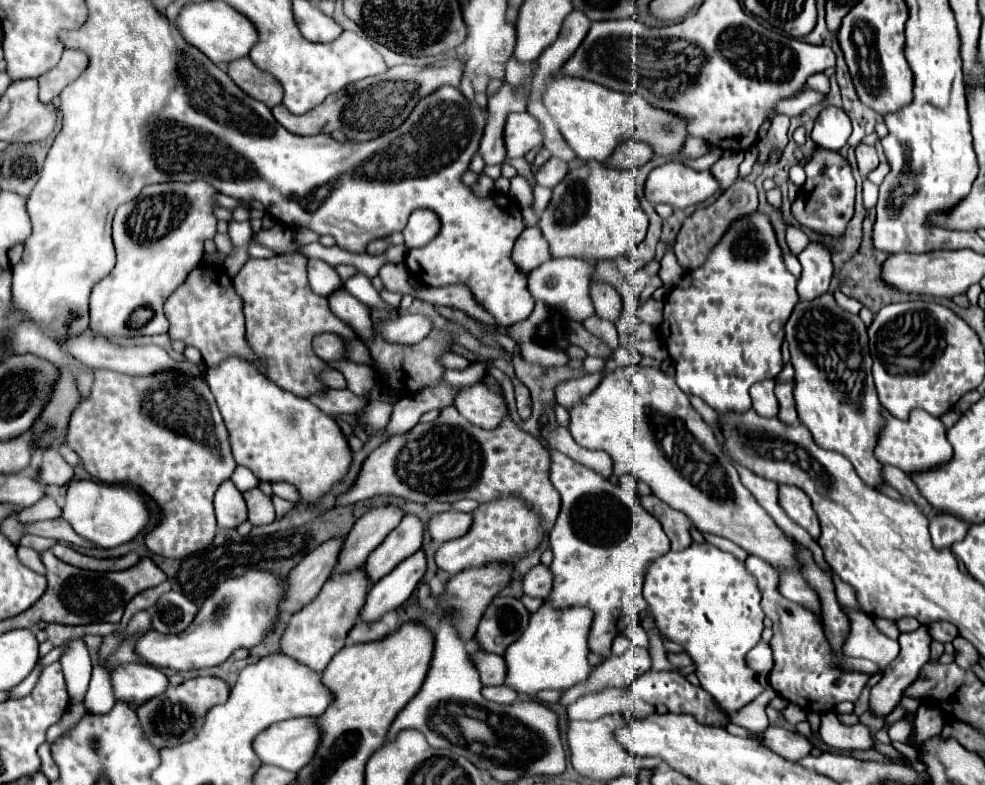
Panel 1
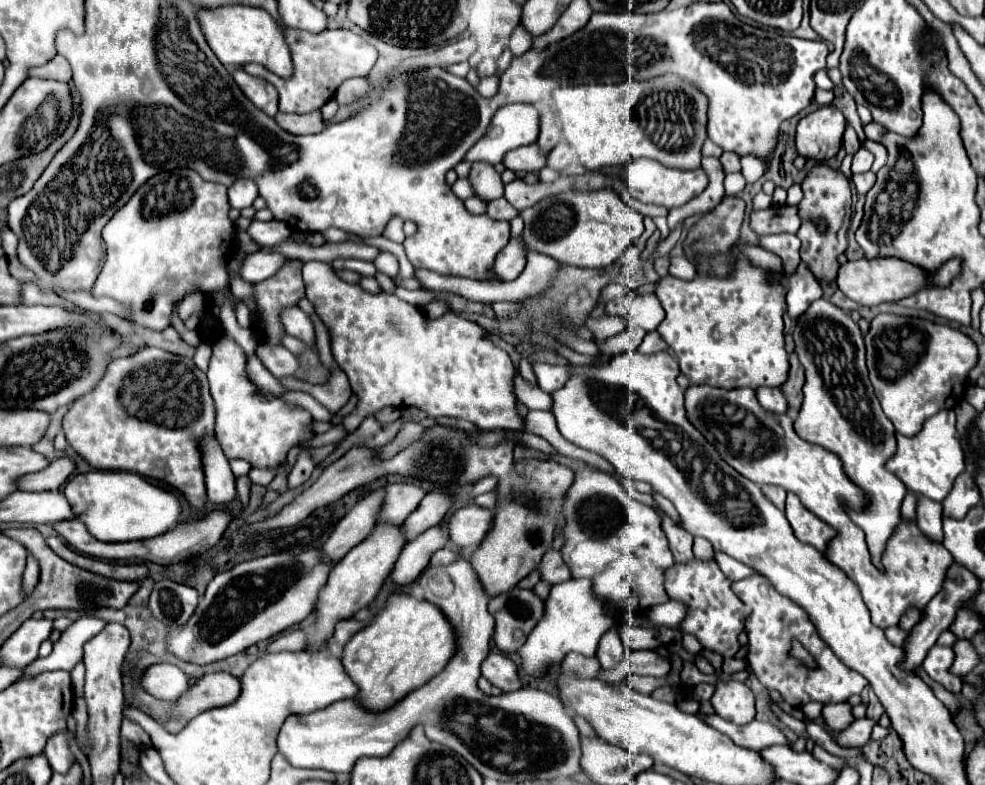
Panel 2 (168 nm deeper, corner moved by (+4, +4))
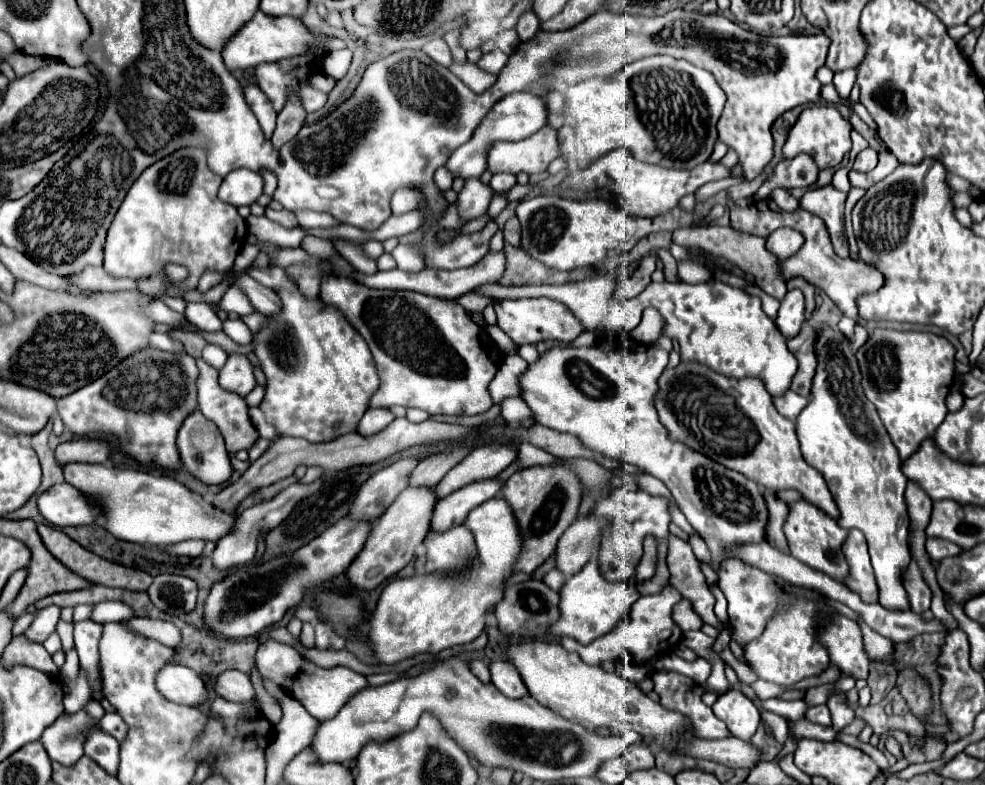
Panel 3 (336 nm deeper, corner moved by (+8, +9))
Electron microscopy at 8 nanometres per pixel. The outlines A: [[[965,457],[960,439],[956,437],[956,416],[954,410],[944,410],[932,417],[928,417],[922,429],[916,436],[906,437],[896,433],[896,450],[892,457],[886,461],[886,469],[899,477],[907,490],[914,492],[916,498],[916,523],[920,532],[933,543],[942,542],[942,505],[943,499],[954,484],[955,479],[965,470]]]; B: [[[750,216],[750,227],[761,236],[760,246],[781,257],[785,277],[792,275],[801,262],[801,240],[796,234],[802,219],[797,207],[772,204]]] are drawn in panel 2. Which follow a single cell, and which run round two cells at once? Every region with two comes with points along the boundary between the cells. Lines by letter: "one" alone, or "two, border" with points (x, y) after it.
A: two, border (914, 492), (927, 496), (940, 502)
B: two, border (795, 234), (780, 232), (766, 234), (761, 237)

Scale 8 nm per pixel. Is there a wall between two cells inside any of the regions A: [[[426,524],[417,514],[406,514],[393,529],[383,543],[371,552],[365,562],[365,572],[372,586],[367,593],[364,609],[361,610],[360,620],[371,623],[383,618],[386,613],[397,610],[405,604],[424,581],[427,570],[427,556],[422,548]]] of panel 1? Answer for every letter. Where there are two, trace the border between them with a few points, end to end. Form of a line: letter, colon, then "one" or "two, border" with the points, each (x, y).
A: two, border (422, 548), (401, 560), (389, 572), (372, 584)

